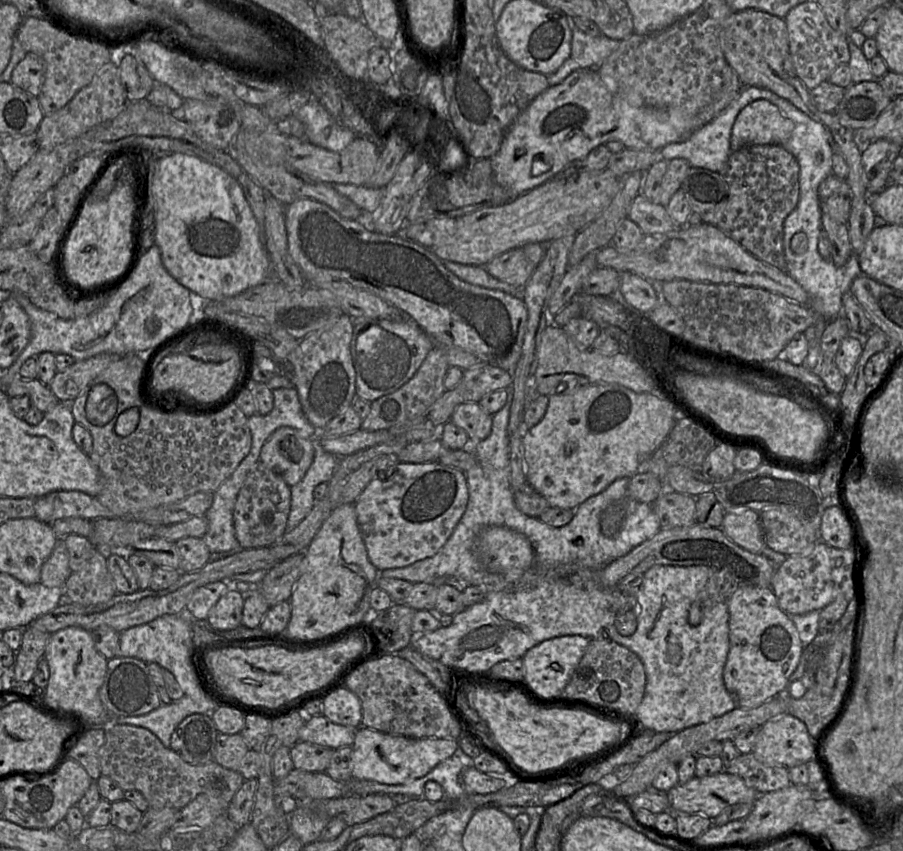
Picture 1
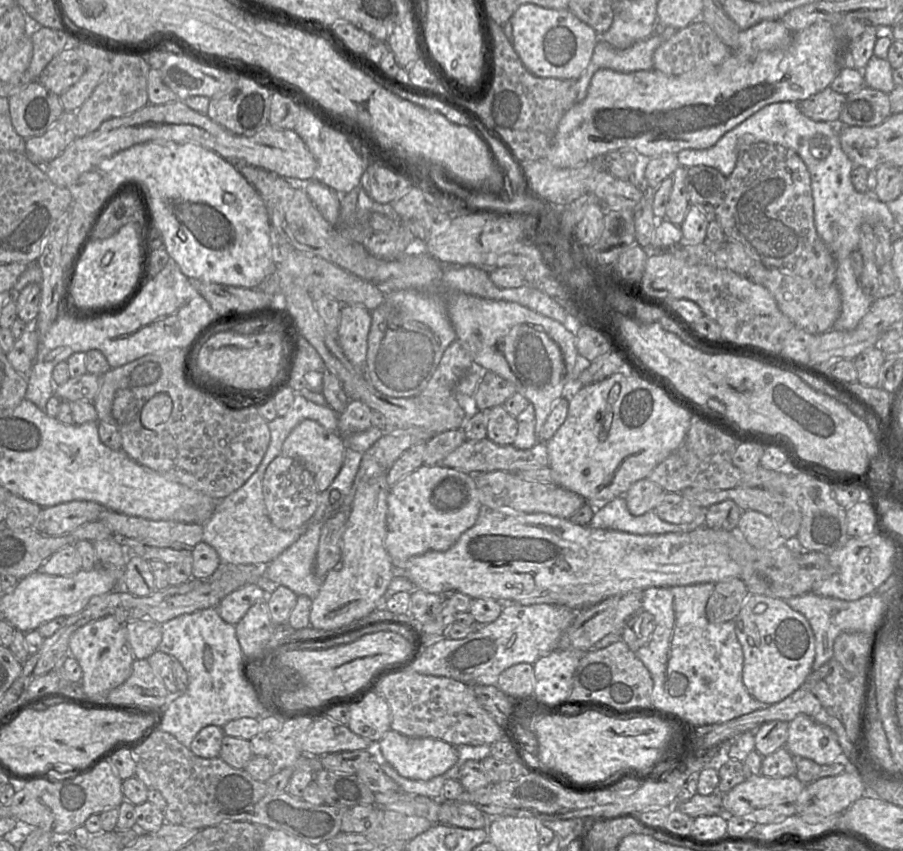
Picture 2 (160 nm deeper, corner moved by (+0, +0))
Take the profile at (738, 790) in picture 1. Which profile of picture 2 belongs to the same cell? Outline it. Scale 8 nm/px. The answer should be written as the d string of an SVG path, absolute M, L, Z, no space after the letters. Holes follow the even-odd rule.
M763 775L750 776L723 795L724 812L728 816L739 816L756 824L771 824L797 813L797 799L805 784L795 775L771 778Z

